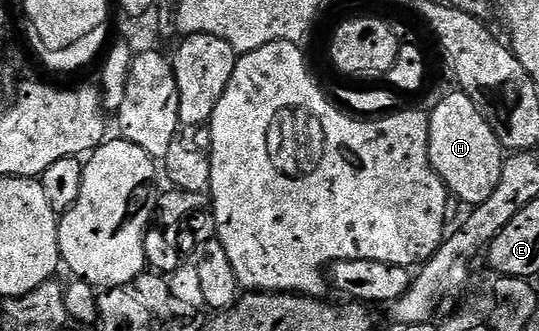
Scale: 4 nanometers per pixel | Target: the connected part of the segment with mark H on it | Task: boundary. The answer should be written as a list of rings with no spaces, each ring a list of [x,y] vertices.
[[[453,90],[442,98],[429,112],[429,161],[434,171],[441,177],[447,190],[454,196],[468,203],[470,207],[482,204],[495,192],[506,157],[502,143],[495,135],[487,119],[480,113],[475,102],[462,91]]]

